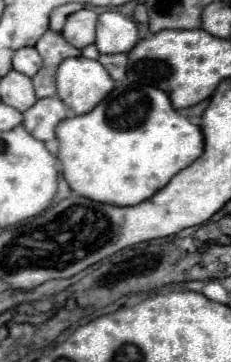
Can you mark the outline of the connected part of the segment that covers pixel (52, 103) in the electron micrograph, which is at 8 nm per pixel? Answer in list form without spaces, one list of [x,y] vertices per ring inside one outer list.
[[[58,97],[38,99],[28,111],[24,111],[24,127],[36,139],[50,141],[54,139],[56,125],[70,115],[70,109]]]

